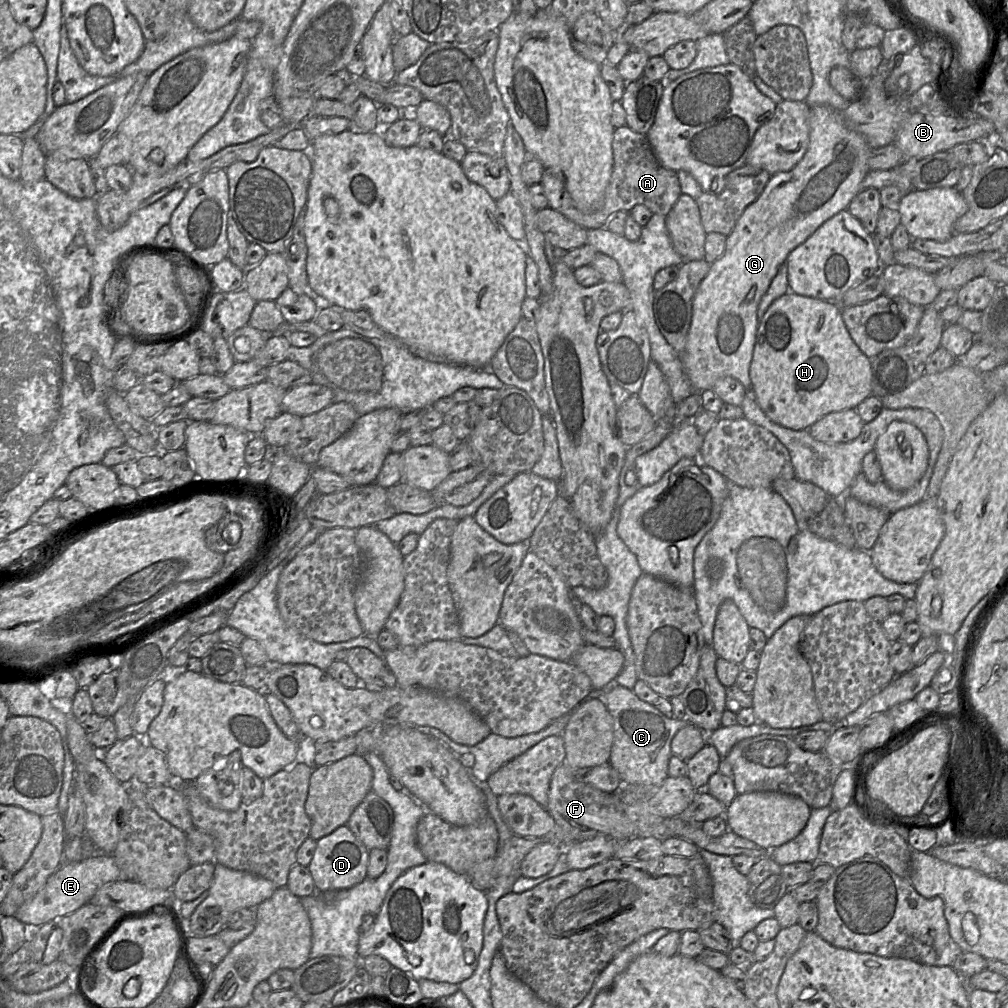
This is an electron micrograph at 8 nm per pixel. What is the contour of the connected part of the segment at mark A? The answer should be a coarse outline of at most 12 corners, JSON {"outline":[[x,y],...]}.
{"outline":[[615,128],[599,210],[580,211],[545,169],[548,207],[585,229],[637,204],[666,216],[682,194],[647,136]]}

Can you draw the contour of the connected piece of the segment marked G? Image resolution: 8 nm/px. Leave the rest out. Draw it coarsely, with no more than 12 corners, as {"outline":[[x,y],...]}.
{"outline":[[810,107],[692,303],[695,392],[751,389],[757,309],[789,253],[861,190],[871,149]]}

